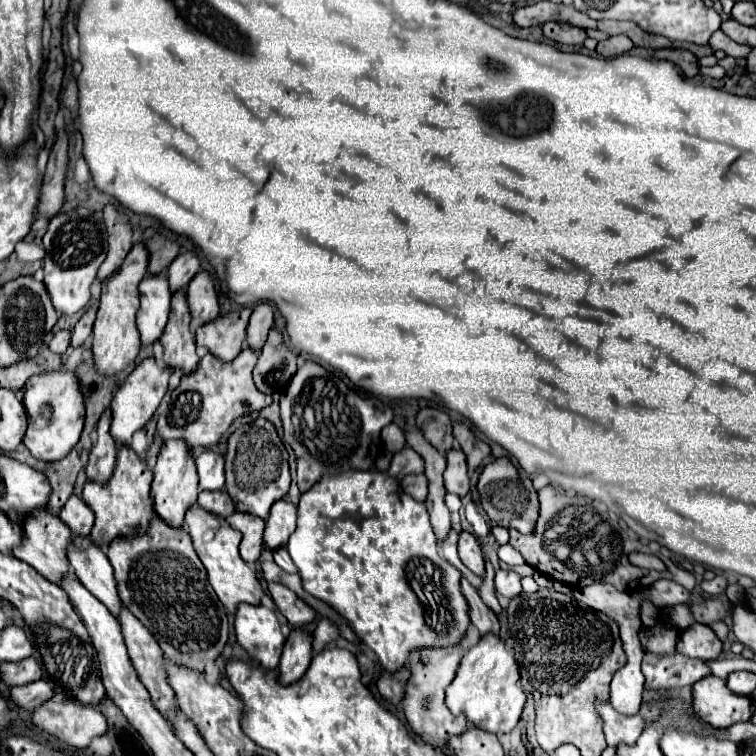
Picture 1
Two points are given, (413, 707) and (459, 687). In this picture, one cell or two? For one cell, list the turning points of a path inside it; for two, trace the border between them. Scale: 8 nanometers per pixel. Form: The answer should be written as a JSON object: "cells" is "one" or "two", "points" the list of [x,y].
{"cells":"two","points":[[465,650],[460,664],[458,664],[456,675],[445,691],[445,703],[448,710],[454,716],[464,715],[470,726]]}

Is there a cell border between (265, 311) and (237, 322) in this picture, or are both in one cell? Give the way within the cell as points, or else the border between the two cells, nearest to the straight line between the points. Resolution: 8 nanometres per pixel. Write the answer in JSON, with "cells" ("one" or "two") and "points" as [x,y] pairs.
{"cells":"two","points":[[245,344],[245,339],[247,338],[246,330],[249,324],[250,316],[253,312],[252,308]]}

